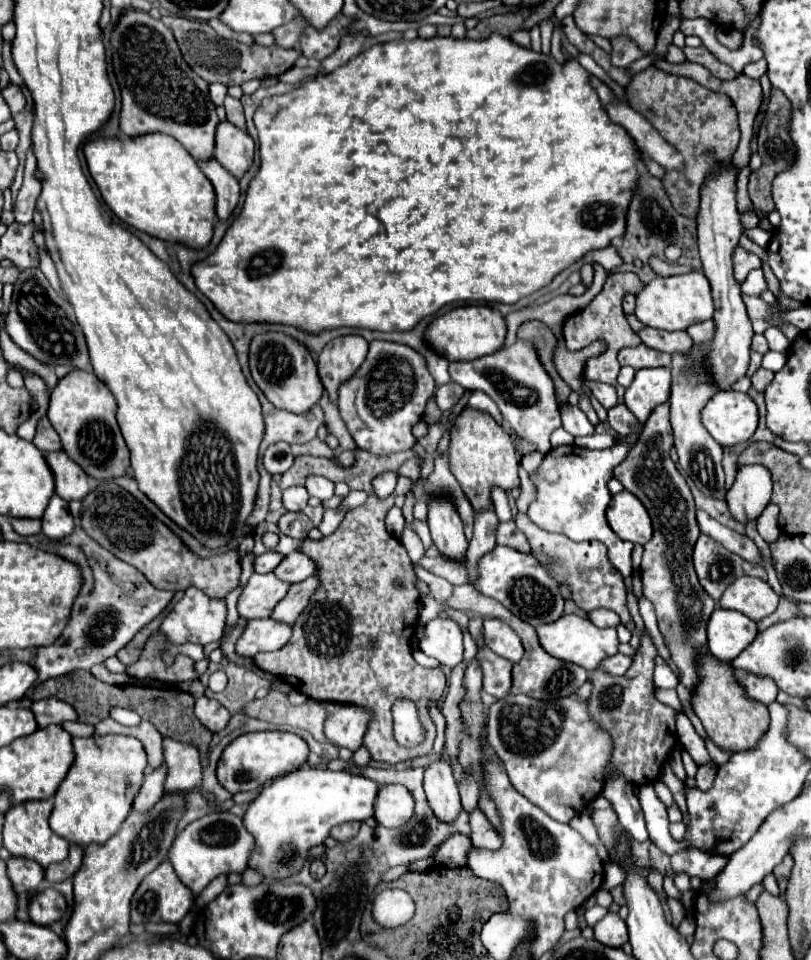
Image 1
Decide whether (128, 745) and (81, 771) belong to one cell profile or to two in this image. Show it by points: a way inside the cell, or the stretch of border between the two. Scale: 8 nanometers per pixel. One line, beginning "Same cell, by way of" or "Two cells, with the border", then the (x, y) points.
Same cell, by way of (111, 761), (83, 767)

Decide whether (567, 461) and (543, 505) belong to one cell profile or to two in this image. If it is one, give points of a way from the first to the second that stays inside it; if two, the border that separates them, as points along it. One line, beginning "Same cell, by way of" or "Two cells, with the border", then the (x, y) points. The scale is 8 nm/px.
Same cell, by way of (558, 492)

